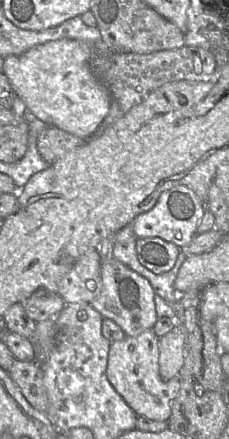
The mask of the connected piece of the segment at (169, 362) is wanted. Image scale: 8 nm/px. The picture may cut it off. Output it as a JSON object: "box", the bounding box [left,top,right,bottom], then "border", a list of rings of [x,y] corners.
{"box":[159,325,185,380],"border":[[[182,325],[159,337],[160,374],[164,380],[179,376],[185,361],[185,332]]]}

